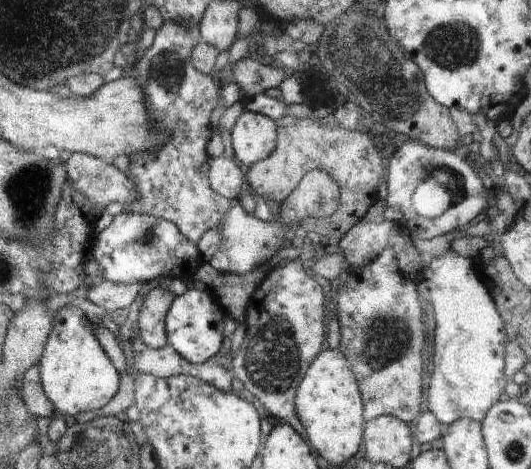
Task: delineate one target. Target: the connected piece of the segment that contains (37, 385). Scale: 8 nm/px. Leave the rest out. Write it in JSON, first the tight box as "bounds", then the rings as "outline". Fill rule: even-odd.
{"bounds":[23,366,59,419],"outline":[[[34,366],[27,373],[23,397],[28,409],[36,417],[51,417],[54,419],[59,414],[57,405],[44,389],[41,366]]]}

